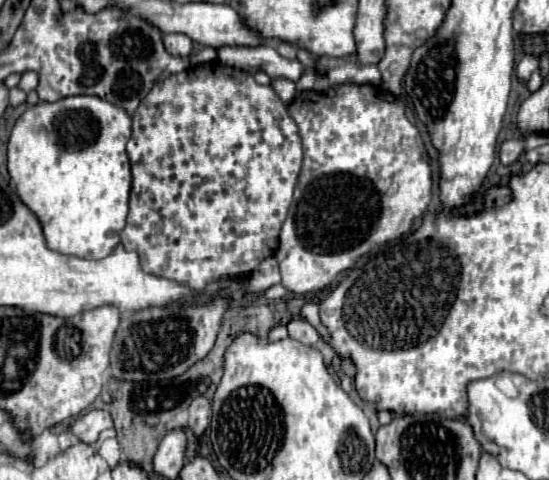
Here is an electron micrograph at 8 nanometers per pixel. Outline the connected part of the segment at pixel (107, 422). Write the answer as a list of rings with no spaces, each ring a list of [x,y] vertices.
[[[90,410],[84,416],[76,418],[74,424],[70,426],[72,434],[88,444],[96,442],[98,434],[106,428],[112,428],[112,418],[110,418],[110,412],[106,410]]]

